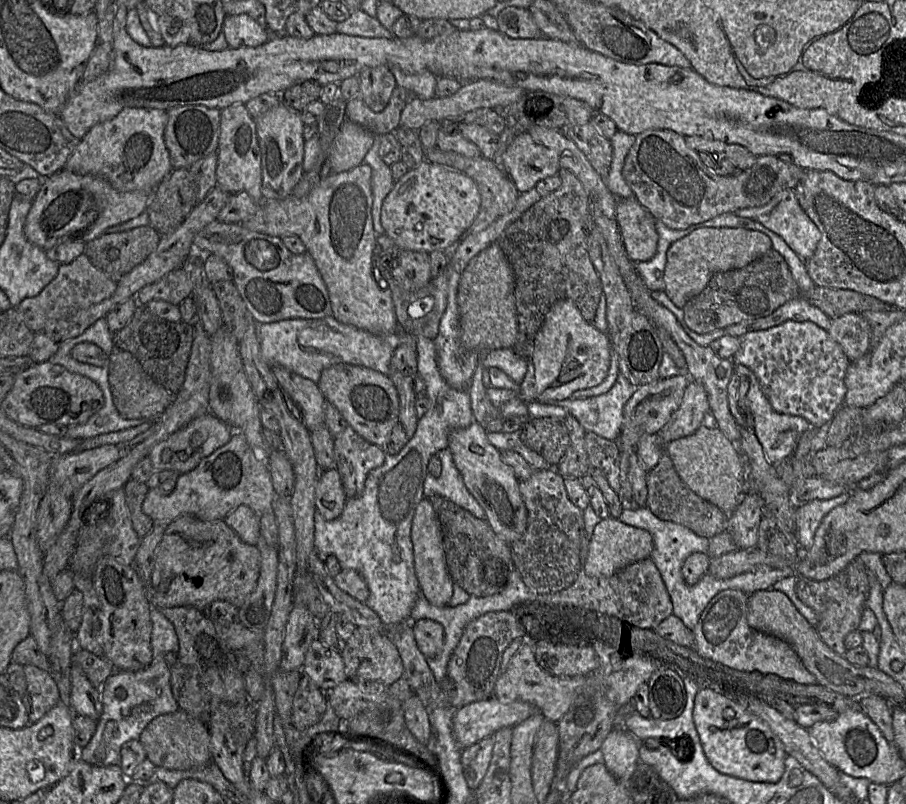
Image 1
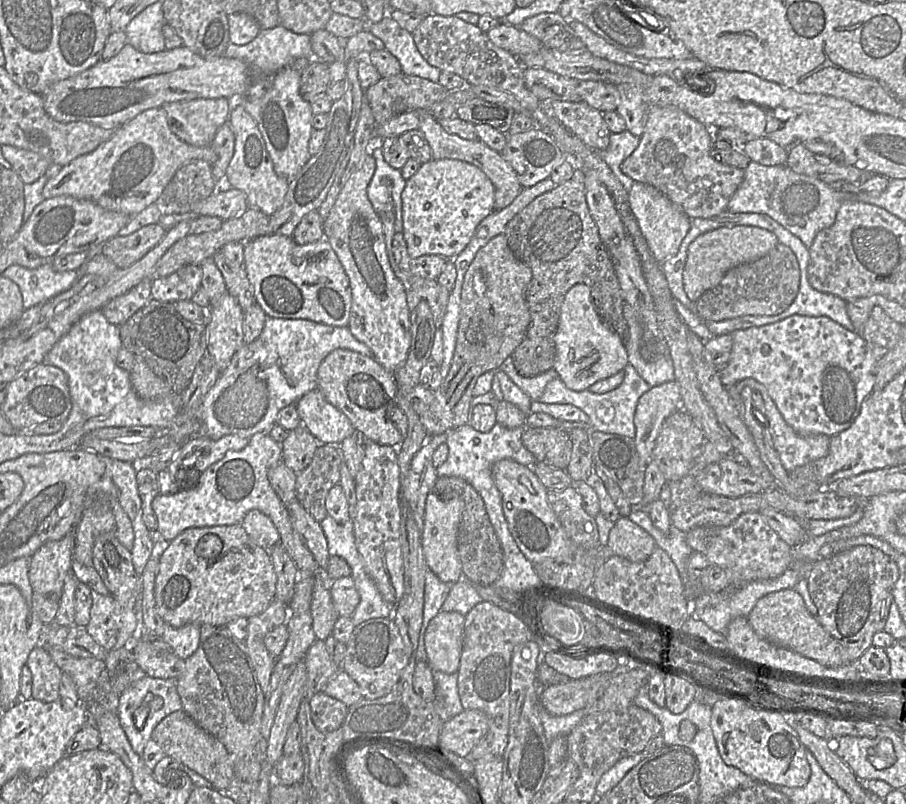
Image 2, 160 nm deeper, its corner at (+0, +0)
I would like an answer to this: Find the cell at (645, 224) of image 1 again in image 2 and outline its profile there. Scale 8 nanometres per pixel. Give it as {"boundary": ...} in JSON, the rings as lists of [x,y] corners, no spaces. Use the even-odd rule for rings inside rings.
{"boundary":[[[634,182],[628,191],[628,204],[655,260],[661,263],[675,255],[689,231],[691,219],[659,190],[639,182]]]}

